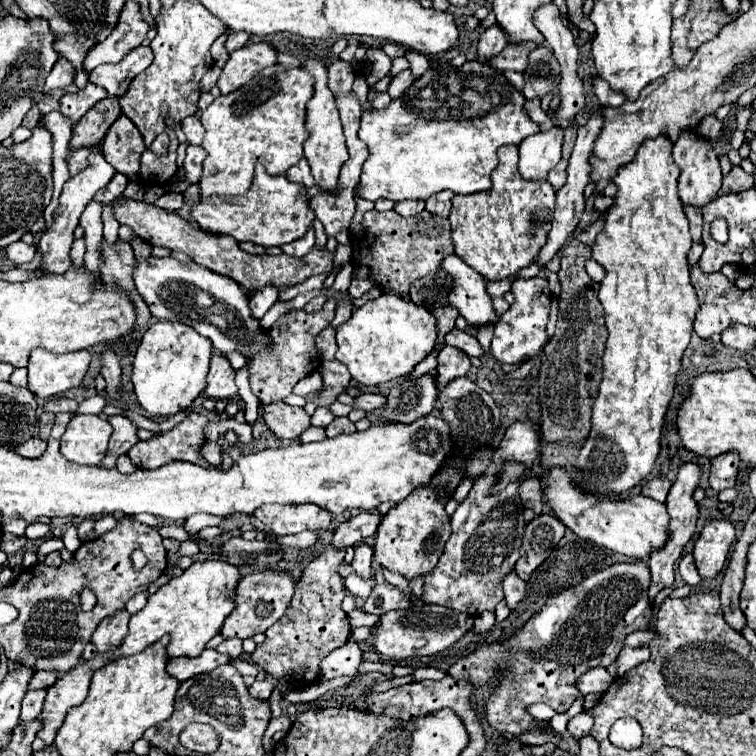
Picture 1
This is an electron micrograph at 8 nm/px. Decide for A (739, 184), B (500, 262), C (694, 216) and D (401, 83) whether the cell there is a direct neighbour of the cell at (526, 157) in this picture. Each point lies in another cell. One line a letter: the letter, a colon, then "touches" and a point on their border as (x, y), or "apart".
A: apart
B: touches (521, 174)
C: apart
D: apart

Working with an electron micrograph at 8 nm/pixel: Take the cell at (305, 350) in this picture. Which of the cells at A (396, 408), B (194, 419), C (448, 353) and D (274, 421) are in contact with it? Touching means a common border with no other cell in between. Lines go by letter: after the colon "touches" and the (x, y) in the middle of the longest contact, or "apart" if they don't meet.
A: apart
B: apart
C: apart
D: touches (272, 401)

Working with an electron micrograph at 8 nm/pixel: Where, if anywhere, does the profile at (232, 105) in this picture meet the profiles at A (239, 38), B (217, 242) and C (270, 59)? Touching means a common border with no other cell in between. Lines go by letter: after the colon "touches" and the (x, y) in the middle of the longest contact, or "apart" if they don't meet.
A: apart
B: apart
C: touches (249, 81)

